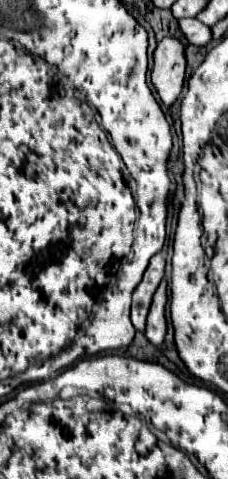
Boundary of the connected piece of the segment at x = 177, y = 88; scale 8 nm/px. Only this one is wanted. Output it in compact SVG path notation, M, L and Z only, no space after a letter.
M165 37L159 41L155 53L153 53L153 69L151 69L151 81L161 97L161 101L169 107L183 89L185 79L185 47L175 37Z

